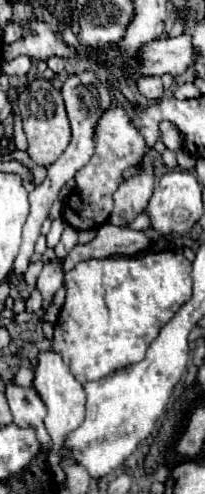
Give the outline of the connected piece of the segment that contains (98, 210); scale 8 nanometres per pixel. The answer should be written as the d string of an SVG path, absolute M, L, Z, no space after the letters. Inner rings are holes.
M111 106L109 110L105 110L95 126L95 154L91 156L91 160L75 174L75 190L73 194L65 200L63 206L63 220L73 226L75 230L85 230L85 224L93 222L95 226L105 224L105 220L111 214L113 208L113 192L117 190L117 186L123 182L123 172L129 166L135 166L143 160L143 156L147 154L147 144L143 134L135 128L135 124L131 122L129 114L123 108Z

